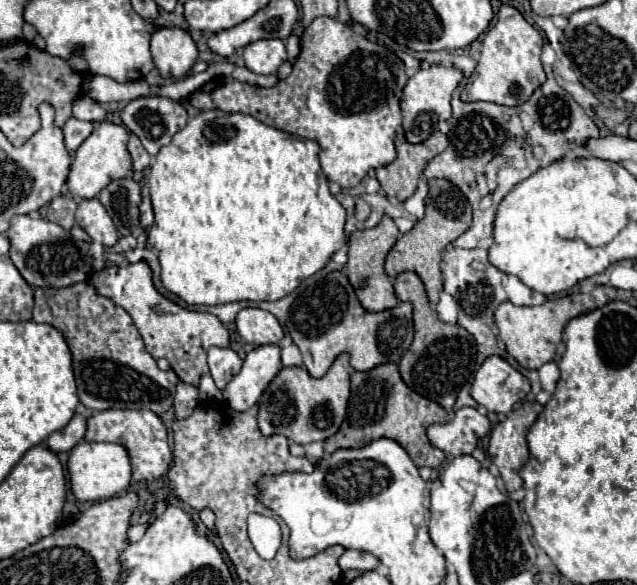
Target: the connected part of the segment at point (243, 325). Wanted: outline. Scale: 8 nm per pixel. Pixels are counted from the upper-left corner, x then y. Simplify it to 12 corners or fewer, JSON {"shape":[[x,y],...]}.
{"shape":[[258,307],[240,309],[236,327],[252,345],[282,339],[278,319]]}

